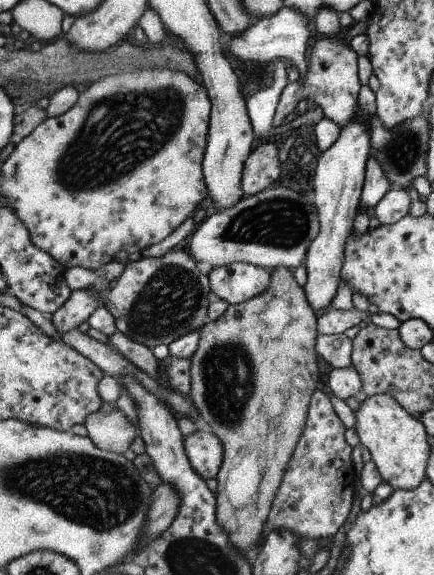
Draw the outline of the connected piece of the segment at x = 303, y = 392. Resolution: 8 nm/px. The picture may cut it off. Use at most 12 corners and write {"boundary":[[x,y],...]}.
{"boundary":[[294,271],[201,330],[218,521],[253,557],[317,390]]}

